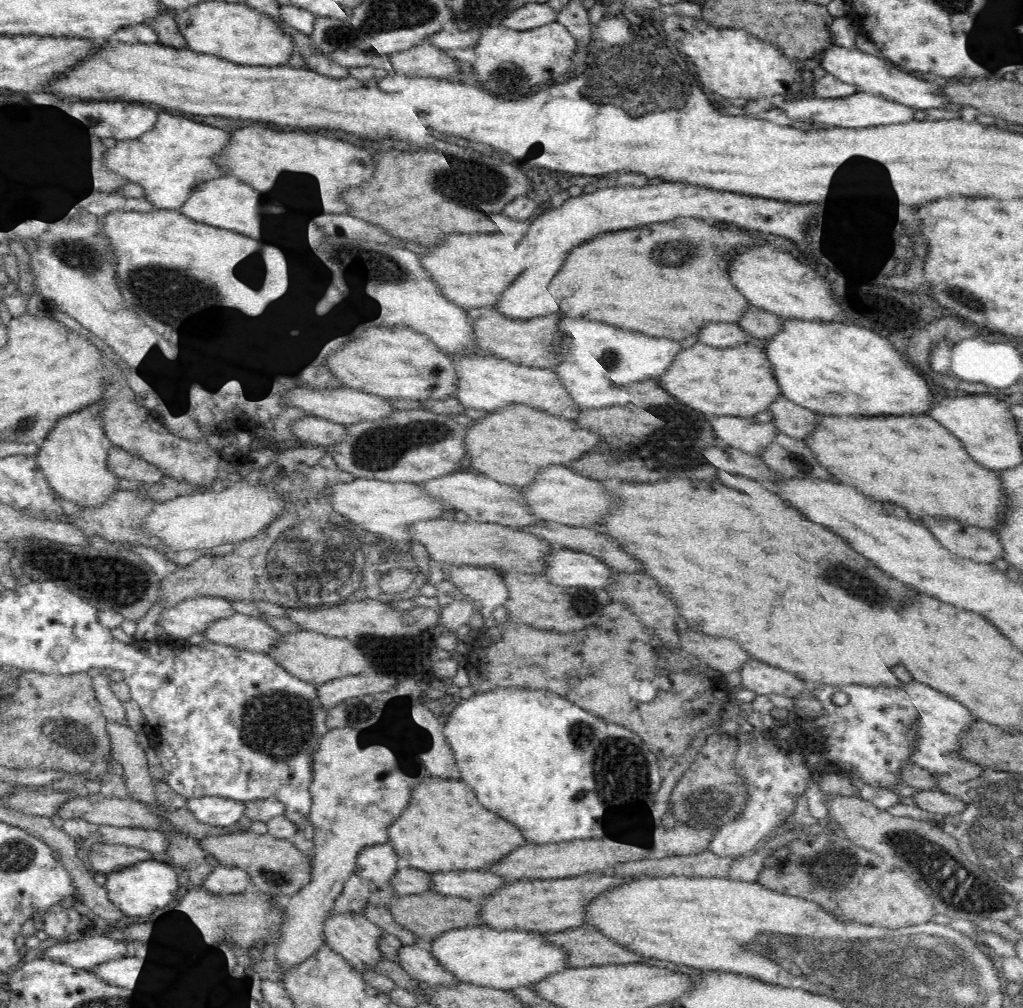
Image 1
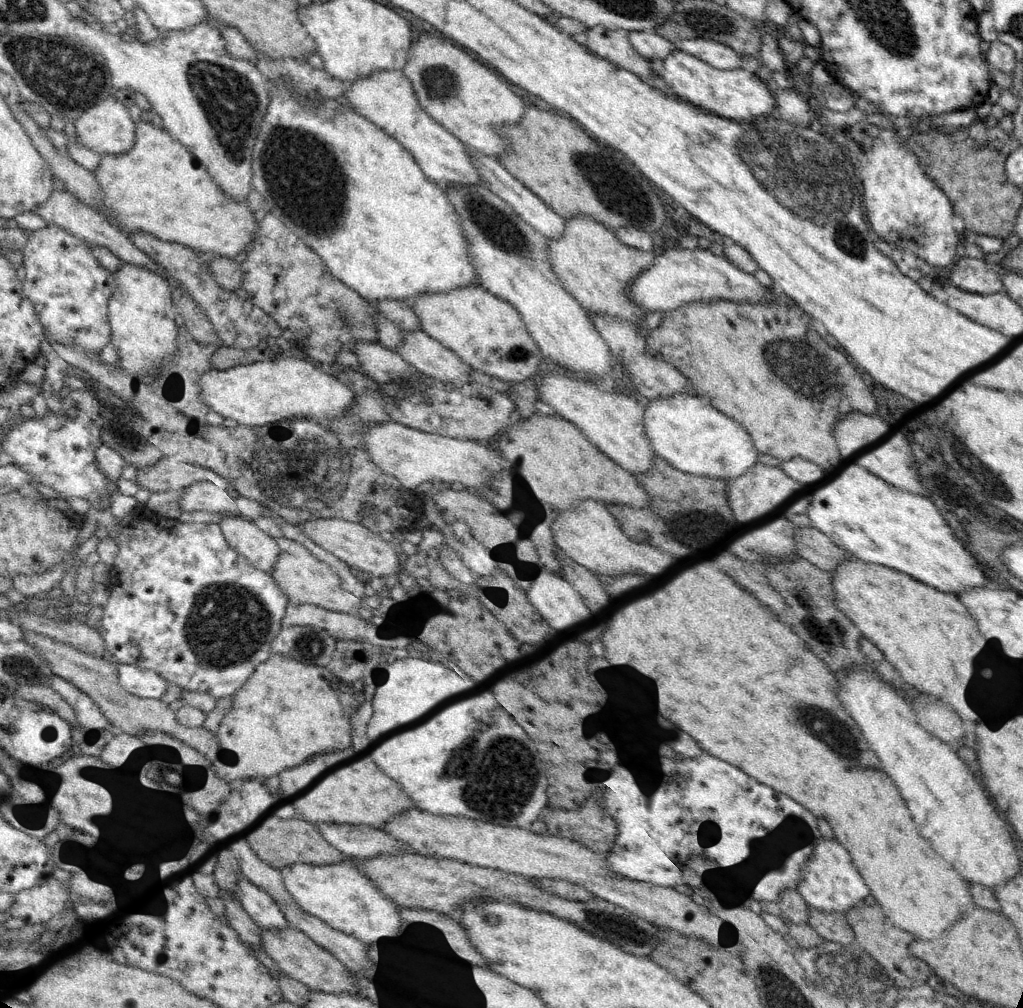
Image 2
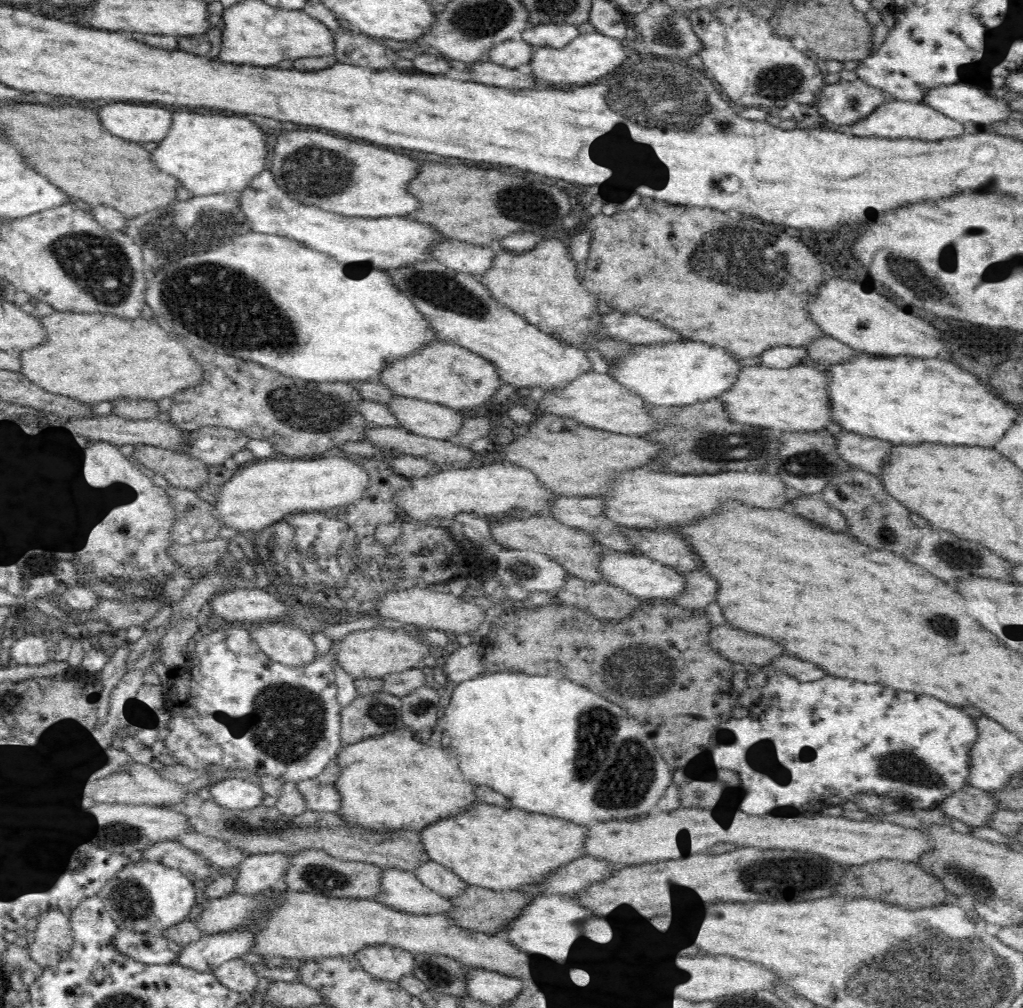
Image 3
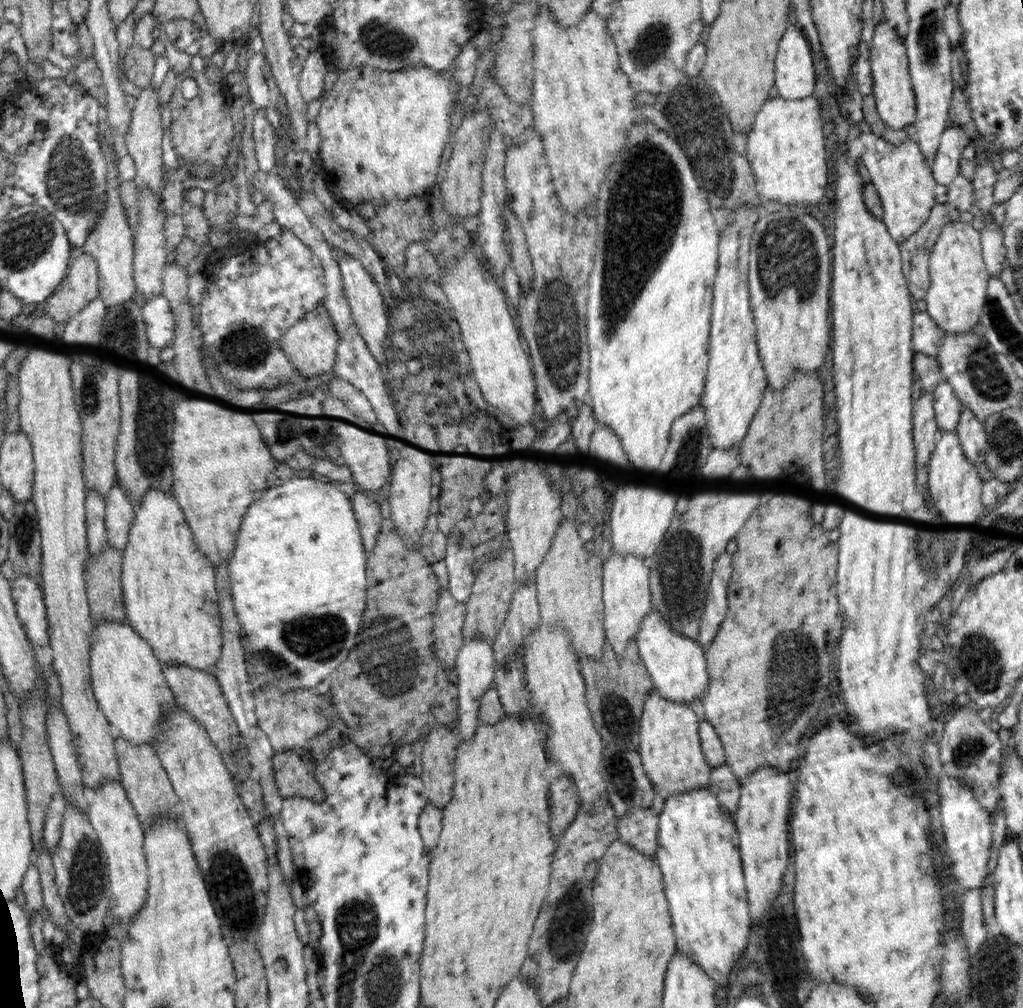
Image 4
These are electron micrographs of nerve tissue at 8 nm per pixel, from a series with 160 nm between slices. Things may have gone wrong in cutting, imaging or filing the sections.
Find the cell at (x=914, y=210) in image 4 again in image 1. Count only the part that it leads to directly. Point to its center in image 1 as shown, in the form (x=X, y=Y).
(x=227, y=28)

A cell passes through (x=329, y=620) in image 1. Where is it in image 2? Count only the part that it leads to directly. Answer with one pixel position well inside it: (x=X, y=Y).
(x=357, y=546)

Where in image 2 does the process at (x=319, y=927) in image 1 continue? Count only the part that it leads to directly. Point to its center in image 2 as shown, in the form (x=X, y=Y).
(x=285, y=715)

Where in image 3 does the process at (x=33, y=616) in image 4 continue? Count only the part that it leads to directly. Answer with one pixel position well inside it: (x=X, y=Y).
(x=497, y=990)

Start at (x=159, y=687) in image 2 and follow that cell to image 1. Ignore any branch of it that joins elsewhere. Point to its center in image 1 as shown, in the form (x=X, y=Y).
(x=220, y=811)

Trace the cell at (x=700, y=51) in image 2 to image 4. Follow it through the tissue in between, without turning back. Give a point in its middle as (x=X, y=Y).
(x=971, y=435)

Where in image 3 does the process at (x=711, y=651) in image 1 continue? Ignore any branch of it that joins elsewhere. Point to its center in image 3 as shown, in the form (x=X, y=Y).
(x=739, y=647)

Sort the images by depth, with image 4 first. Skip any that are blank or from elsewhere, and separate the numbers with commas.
4, 3, 2, 1

